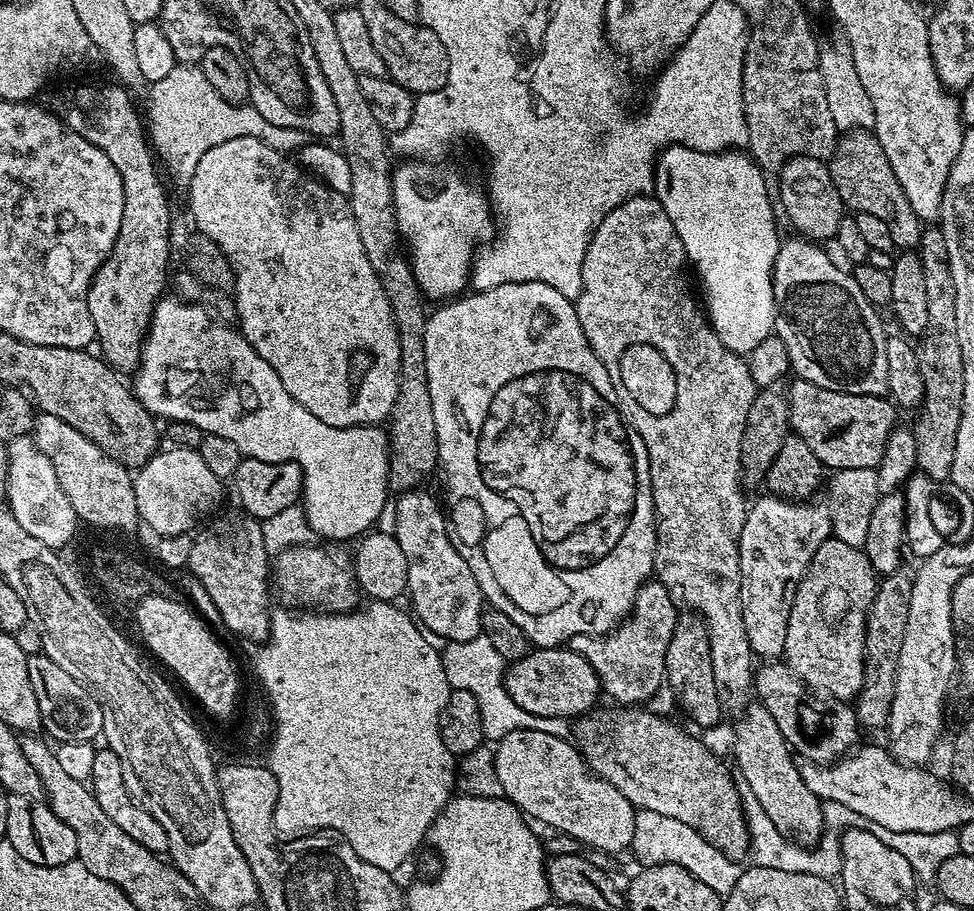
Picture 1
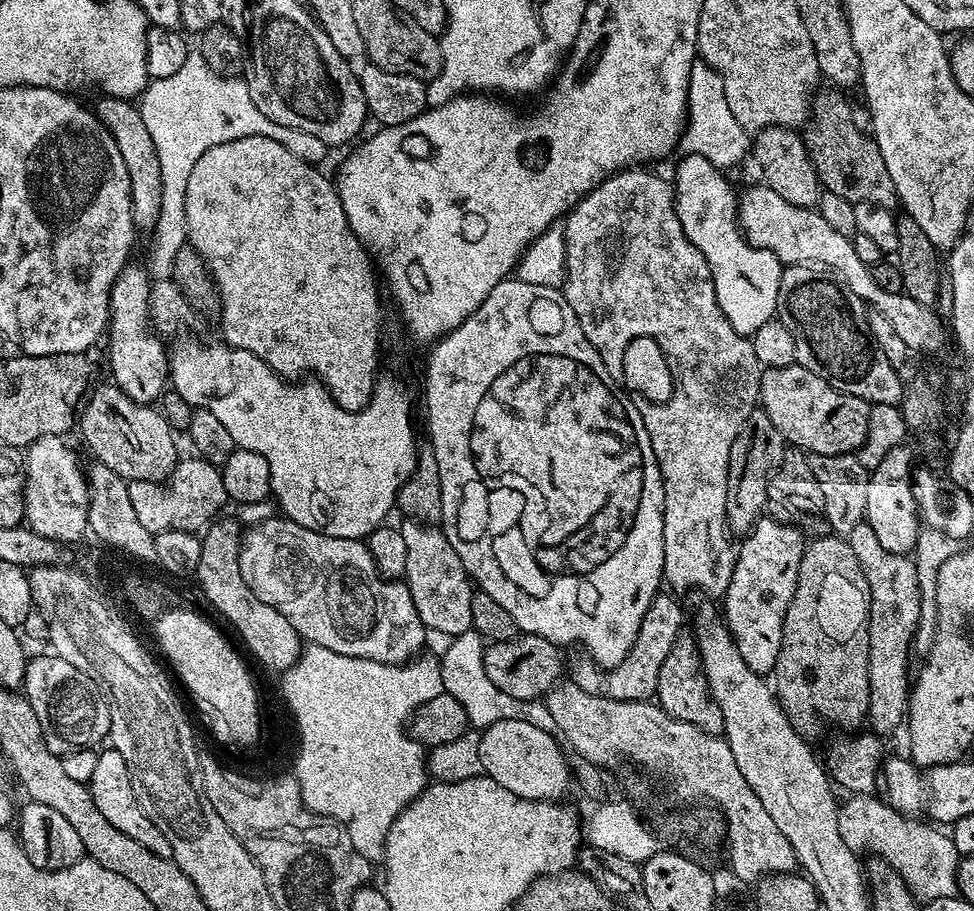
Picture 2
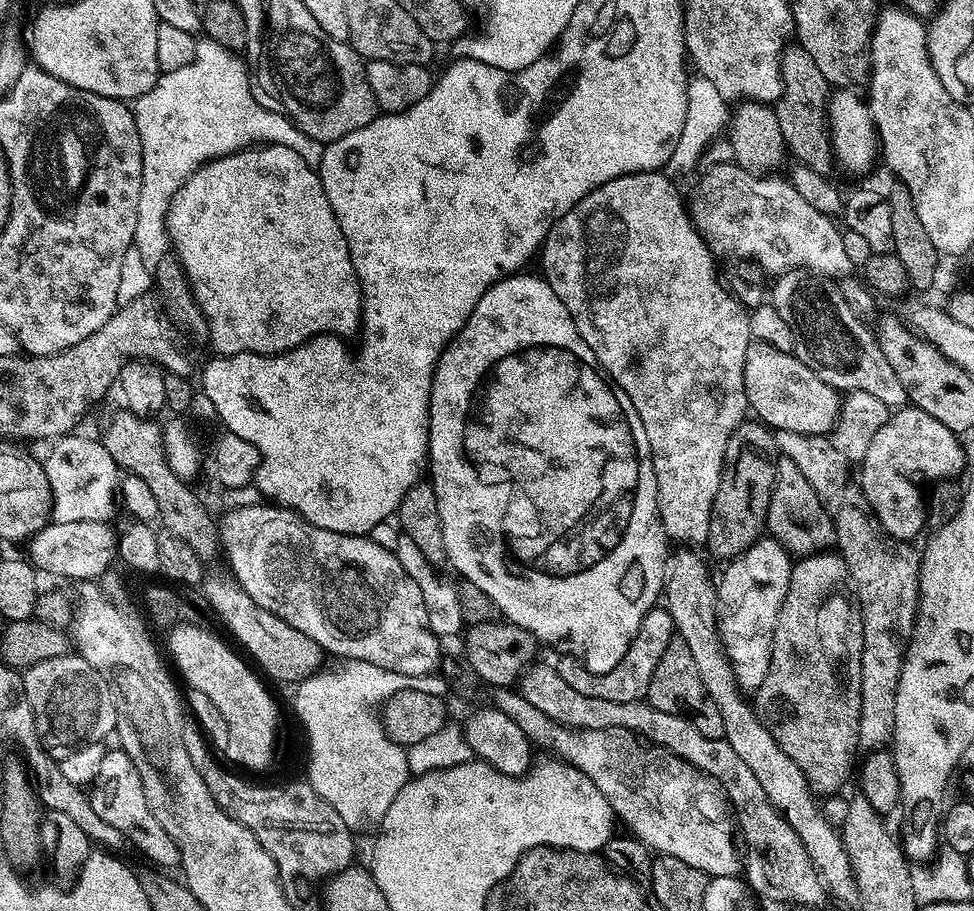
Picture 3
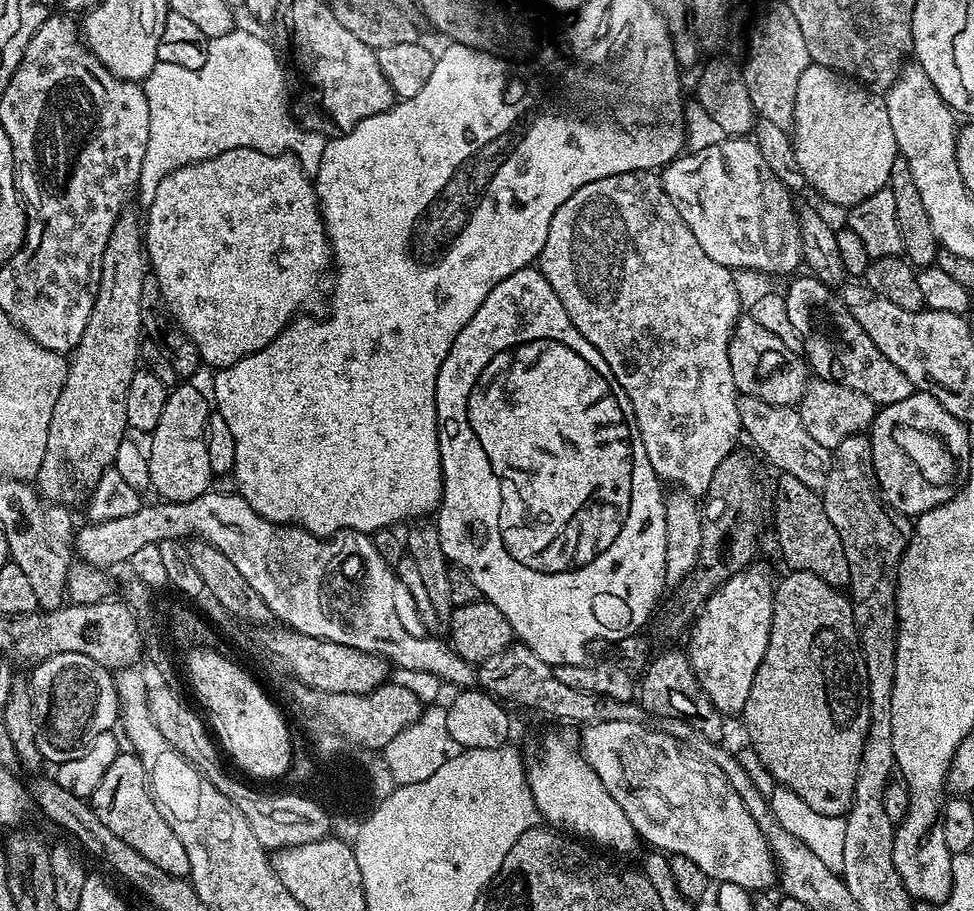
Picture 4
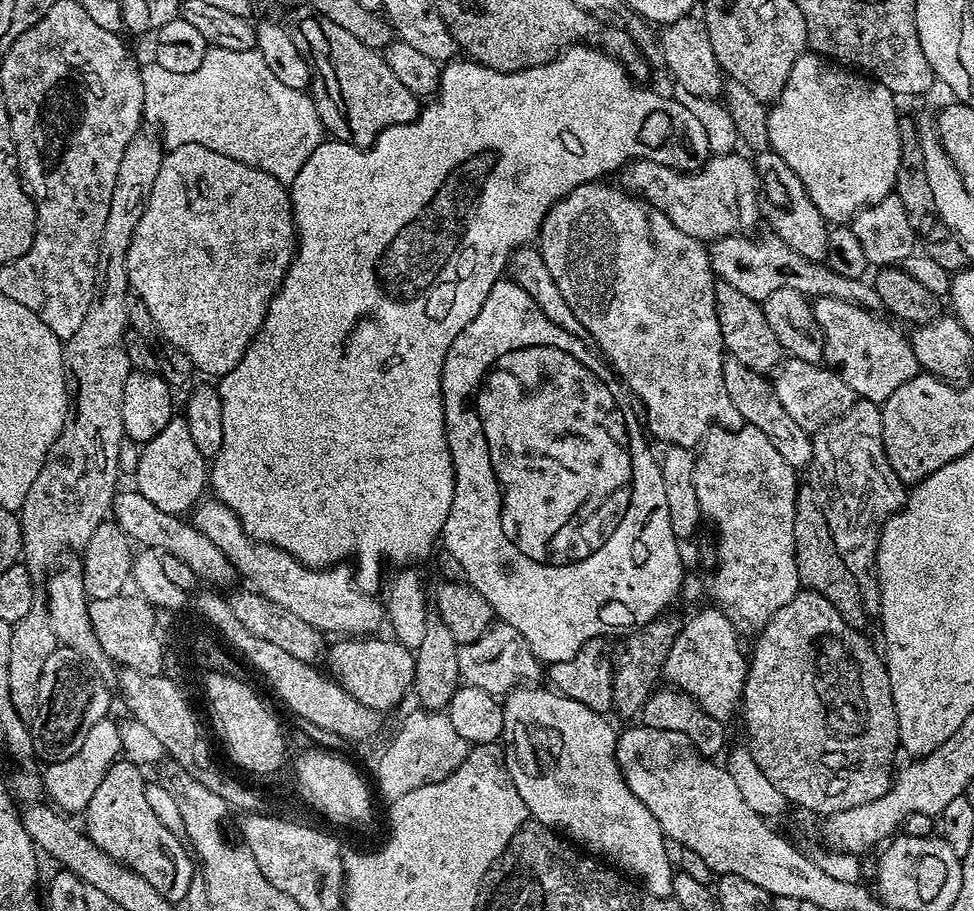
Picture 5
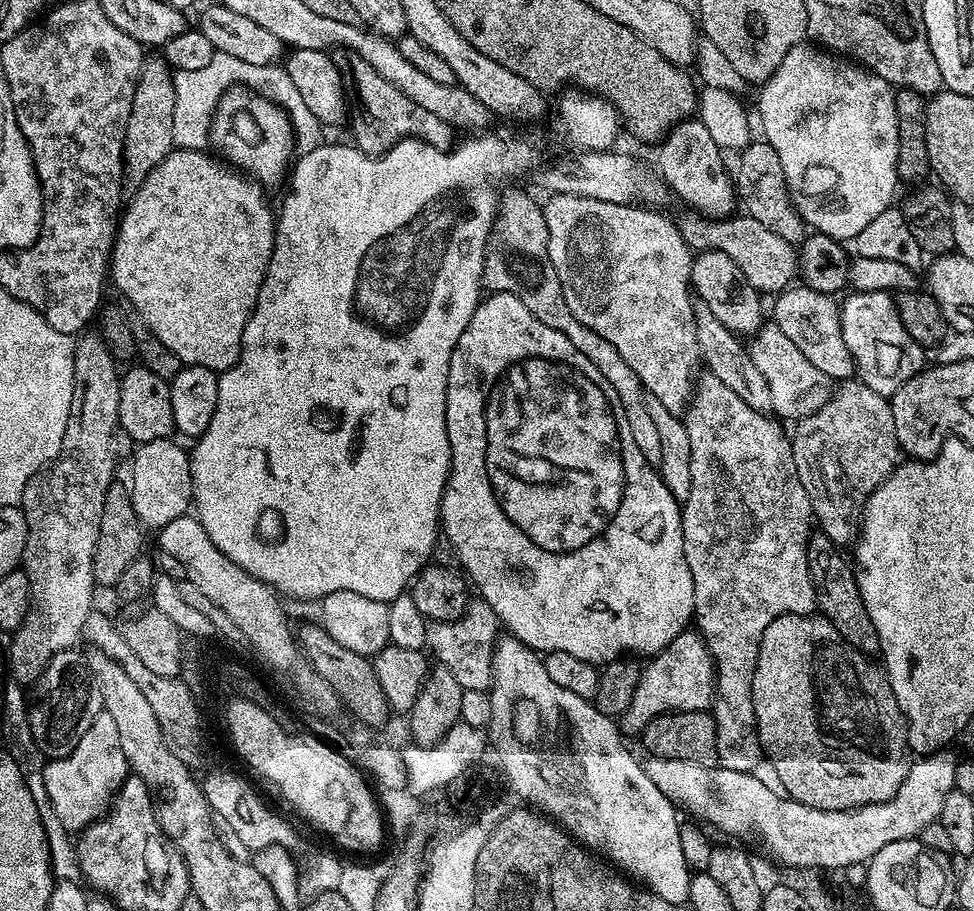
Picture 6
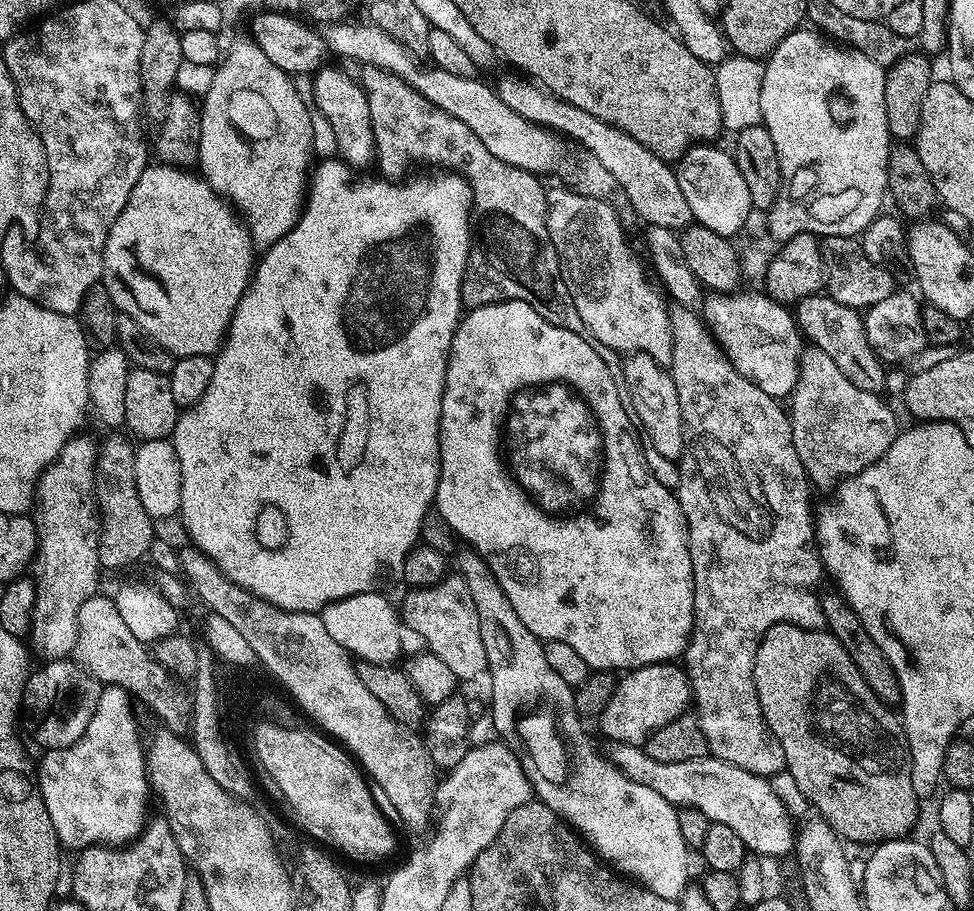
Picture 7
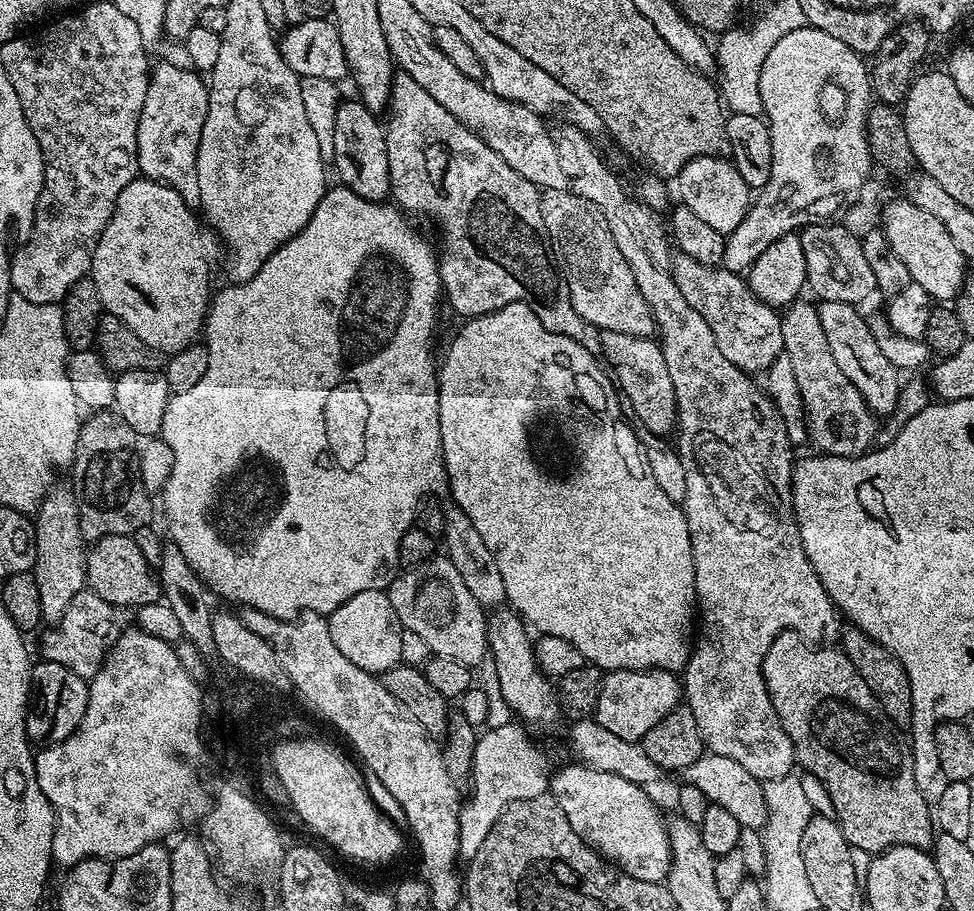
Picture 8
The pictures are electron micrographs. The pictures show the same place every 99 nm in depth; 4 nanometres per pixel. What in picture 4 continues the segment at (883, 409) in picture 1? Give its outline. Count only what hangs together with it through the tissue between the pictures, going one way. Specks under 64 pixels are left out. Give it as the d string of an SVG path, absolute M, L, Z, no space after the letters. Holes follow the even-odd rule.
M751 314L741 315L736 321L728 353L737 393L753 396L775 408L799 405L810 383L810 369L805 357L793 345L782 342L782 338L777 338L775 334L770 334L770 330L754 322Z

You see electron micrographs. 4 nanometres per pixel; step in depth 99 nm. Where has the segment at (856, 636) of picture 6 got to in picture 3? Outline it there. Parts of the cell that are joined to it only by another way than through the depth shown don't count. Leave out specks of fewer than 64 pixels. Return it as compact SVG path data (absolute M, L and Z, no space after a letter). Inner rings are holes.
M780 456L776 461L774 490L770 494L770 510L766 532L793 557L817 556L829 551L836 542L836 521L833 513L826 511L814 494L814 486L806 482L802 470L790 462L790 458Z

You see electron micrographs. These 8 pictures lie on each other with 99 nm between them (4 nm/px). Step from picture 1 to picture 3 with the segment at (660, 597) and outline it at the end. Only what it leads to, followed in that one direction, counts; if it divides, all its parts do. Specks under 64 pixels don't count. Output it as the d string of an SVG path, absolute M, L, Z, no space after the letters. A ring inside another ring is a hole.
M653 606L642 618L642 626L638 626L638 634L634 634L622 662L618 662L614 670L595 676L590 674L590 670L586 670L582 661L565 655L561 655L560 661L555 661L554 666L558 674L562 674L562 679L573 690L578 690L578 694L586 694L590 698L606 698L606 702L640 702L647 697L650 678L654 678L654 669L658 666L658 662L662 662L662 654L666 646L670 646L675 635L676 627L667 607Z

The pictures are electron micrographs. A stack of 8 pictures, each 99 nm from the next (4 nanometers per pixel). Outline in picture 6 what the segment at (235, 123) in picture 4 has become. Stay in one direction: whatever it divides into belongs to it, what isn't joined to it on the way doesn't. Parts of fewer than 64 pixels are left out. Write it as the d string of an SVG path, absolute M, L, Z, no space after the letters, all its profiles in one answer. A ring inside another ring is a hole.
M215 52L208 65L203 70L182 70L176 72L172 78L174 86L174 126L172 127L172 142L176 148L195 148L204 150L209 147L212 135L212 115L216 113L216 107L221 96L230 88L243 86L257 92L259 96L265 96L288 115L292 123L292 132L296 135L296 146L301 153L309 152L318 147L316 142L316 129L321 125L310 109L302 94L298 94L294 82L290 82L290 76L279 64L267 64L266 66L250 66L250 62L241 62L233 58L231 54Z

